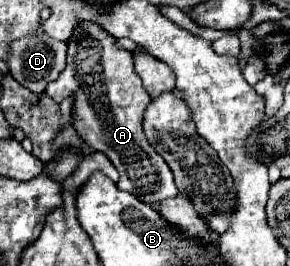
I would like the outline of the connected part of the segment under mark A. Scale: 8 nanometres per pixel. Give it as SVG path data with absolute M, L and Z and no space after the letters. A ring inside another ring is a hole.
M97 23L77 25L67 41L67 67L47 85L45 95L59 103L69 91L77 93L77 131L85 145L105 153L115 163L121 175L117 181L121 191L135 195L151 207L159 207L163 201L177 197L177 187L169 165L149 145L143 131L143 113L151 97L133 69L133 53L115 47L113 41L115 39L105 29L97 27Z

